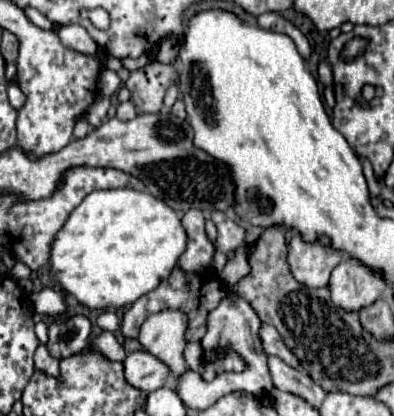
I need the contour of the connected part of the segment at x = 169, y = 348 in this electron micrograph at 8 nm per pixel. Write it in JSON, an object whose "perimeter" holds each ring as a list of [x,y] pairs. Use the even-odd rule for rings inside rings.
{"perimeter":[[[164,310],[148,316],[144,320],[138,340],[144,350],[148,350],[152,356],[162,360],[170,376],[178,380],[186,370],[186,362],[182,358],[184,346],[186,346],[186,330],[188,330],[190,318],[182,310]]]}

